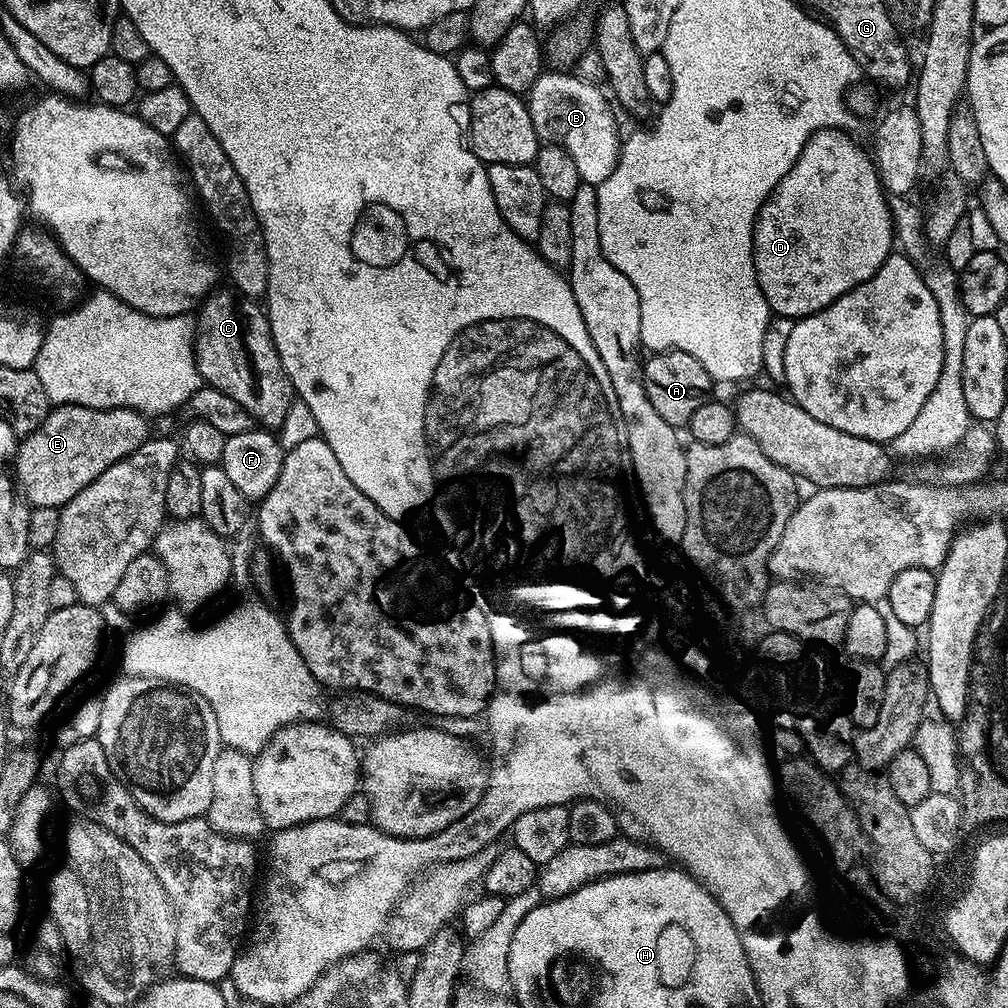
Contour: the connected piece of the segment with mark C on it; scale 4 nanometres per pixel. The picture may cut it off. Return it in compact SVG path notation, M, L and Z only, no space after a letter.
M220 286L209 292L199 305L200 317L195 317L194 320L196 365L200 371L201 381L207 387L222 390L222 394L230 394L230 398L234 398L234 402L242 405L246 414L250 414L259 427L265 430L278 430L286 420L286 410L290 410L294 393L278 350L274 346L267 311L261 305L259 308L256 305L259 303L255 299L241 296L231 287L228 288Z

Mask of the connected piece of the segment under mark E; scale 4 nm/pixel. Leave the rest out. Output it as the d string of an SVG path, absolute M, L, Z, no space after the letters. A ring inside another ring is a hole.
M58 404L49 411L44 421L28 436L19 441L14 461L14 476L22 489L22 496L33 509L53 508L59 510L74 498L102 470L114 466L122 458L126 458L138 446L142 446L149 439L149 421L144 413L136 412L132 408L87 408L77 404Z

